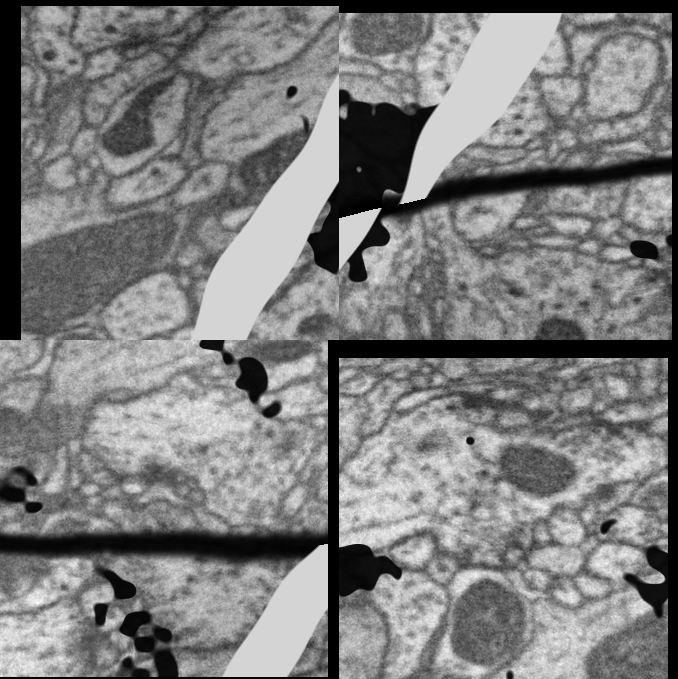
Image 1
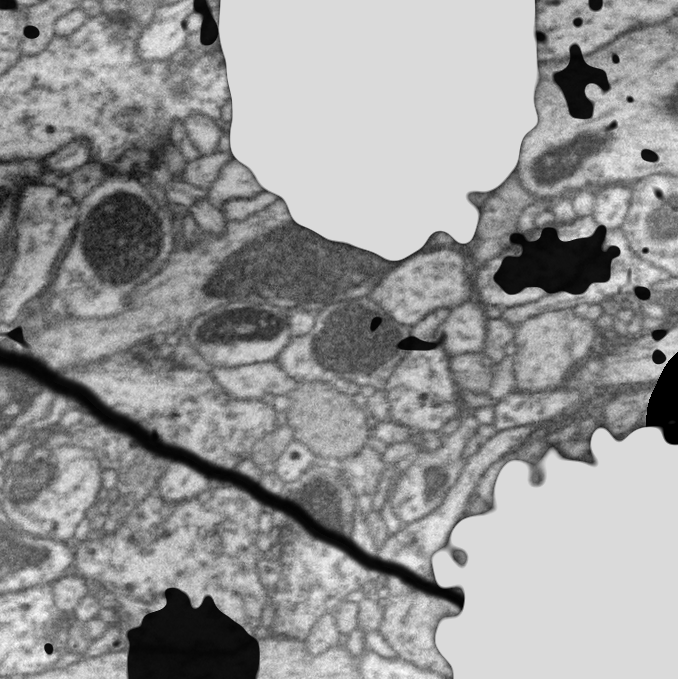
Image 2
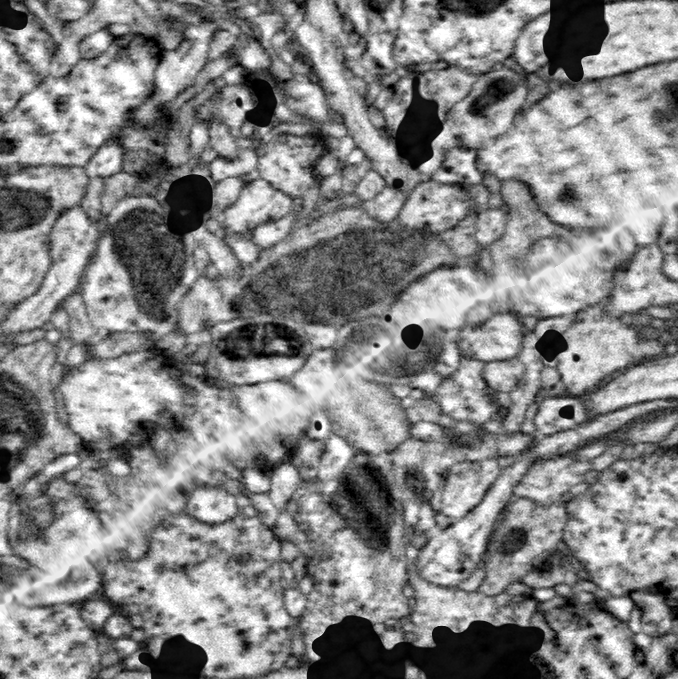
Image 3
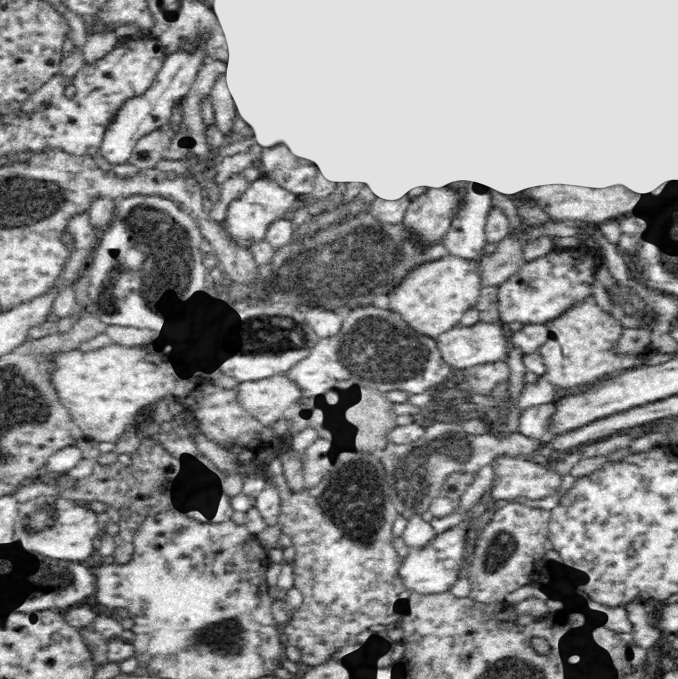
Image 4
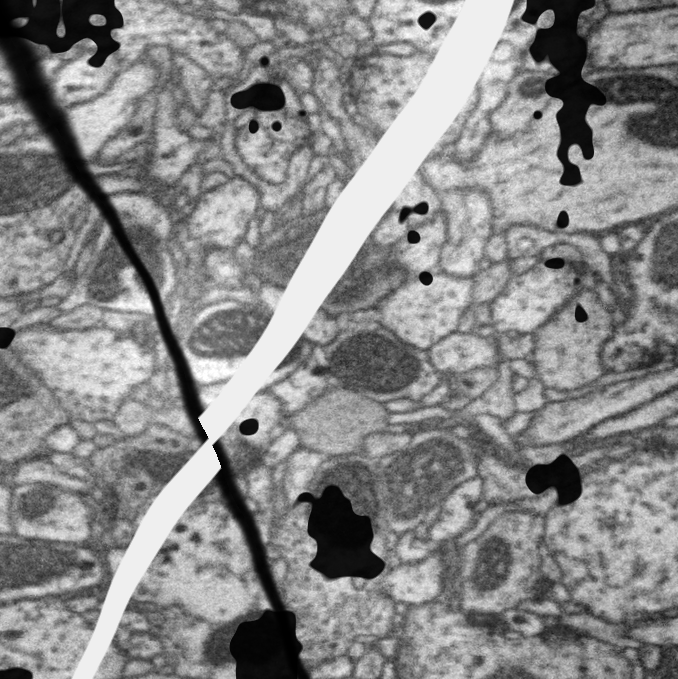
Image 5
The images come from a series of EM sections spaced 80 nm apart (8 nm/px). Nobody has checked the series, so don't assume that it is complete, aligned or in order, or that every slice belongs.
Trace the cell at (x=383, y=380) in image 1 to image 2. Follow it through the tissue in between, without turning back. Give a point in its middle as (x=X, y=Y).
(x=42, y=17)

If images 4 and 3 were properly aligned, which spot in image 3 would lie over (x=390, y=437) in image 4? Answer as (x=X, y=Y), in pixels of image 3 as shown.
(x=399, y=431)

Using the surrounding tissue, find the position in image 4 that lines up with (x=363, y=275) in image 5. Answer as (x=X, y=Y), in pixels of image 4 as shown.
(x=358, y=258)

